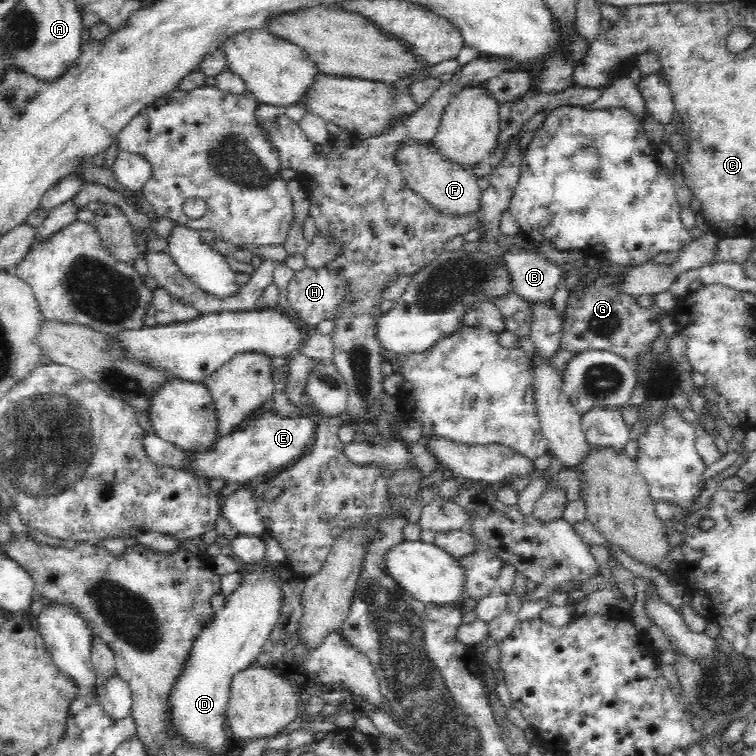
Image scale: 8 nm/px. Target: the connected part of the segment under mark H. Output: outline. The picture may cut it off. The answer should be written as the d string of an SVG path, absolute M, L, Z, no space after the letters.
M304 267L293 274L284 294L300 320L316 327L334 316L334 308L344 296L344 281L326 267Z

